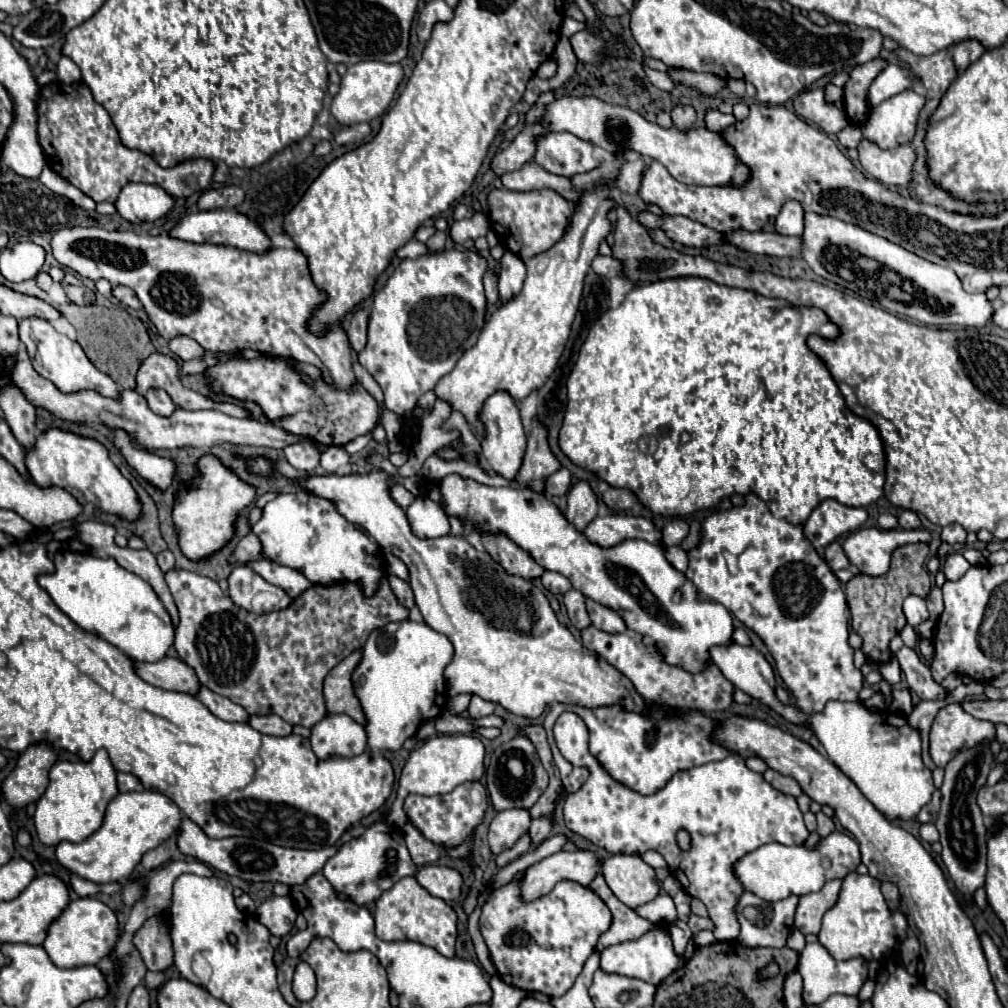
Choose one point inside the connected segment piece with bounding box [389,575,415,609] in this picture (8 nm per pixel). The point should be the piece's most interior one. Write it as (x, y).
(401, 588)

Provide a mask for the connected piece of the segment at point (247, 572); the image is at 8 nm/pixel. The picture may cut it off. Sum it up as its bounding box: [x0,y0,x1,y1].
[229,565,291,611]

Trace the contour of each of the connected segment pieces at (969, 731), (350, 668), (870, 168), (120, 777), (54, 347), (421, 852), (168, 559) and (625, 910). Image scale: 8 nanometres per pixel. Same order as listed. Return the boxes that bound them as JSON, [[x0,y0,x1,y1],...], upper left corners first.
[[929,703,999,767],[323,651,365,725],[857,139,915,189],[117,773,143,793],[19,317,121,399],[403,823,439,867],[157,549,175,573],[589,875,653,951]]

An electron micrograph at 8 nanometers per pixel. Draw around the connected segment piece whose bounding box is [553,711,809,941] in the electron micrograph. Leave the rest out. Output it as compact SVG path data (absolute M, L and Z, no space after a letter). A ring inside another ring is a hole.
M563 711L553 727L553 734L565 759L589 769L587 781L575 793L565 797L565 825L609 853L643 855L649 849L659 851L681 887L691 897L705 903L709 917L715 923L715 939L737 939L737 899L741 897L743 887L737 883L737 875L733 875L733 863L767 843L803 845L809 831L803 823L803 813L797 807L797 799L769 787L763 775L747 769L745 759L739 755L677 771L663 789L653 795L641 795L615 781L589 753L589 733L581 717ZM679 829L685 829L691 835L689 851L677 847Z

